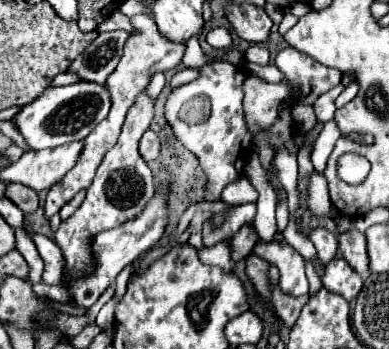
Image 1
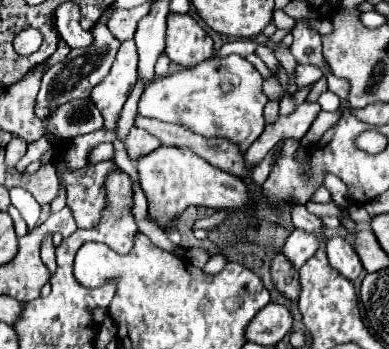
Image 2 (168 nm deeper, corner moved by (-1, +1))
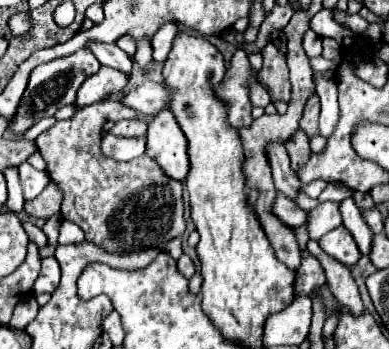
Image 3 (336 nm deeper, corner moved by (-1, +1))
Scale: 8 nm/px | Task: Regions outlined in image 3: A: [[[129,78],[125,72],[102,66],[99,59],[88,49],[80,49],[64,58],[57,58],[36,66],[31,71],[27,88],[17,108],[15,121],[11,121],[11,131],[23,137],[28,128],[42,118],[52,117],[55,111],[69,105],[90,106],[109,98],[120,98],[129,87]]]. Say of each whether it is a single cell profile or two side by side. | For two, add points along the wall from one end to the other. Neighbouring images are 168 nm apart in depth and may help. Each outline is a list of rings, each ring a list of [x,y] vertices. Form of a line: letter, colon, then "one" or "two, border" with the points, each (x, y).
A: two, border (101, 65), (78, 88), (75, 96), (76, 104)

